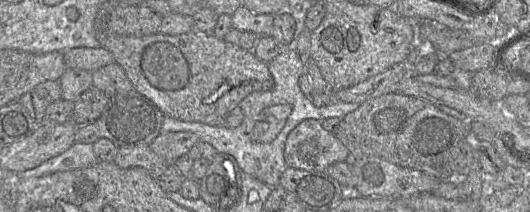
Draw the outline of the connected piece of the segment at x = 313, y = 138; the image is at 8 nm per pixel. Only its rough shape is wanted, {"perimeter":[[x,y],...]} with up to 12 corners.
{"perimeter":[[320,121],[288,134],[288,167],[326,172],[350,153]]}

